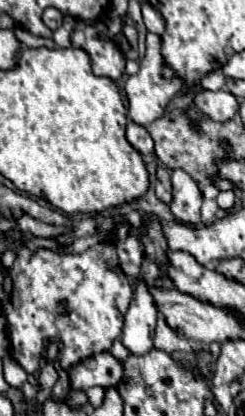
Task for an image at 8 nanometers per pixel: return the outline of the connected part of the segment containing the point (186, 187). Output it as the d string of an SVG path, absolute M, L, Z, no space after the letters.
M172 172L172 202L168 204L174 218L186 224L200 224L202 194L198 184L184 172Z

